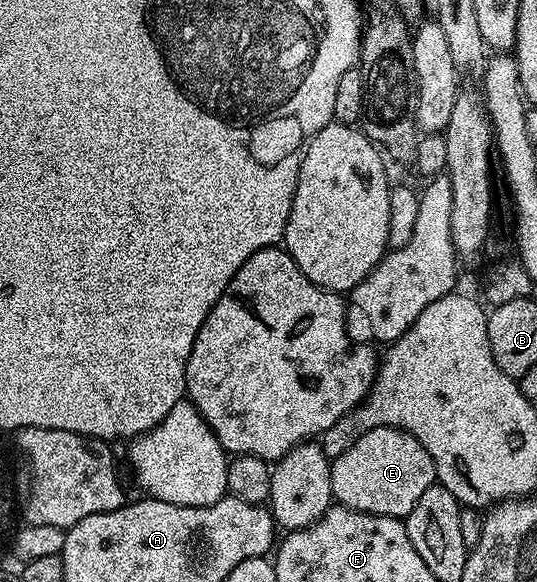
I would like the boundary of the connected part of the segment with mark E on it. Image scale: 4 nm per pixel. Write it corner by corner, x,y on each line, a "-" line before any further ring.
390,426
375,428
359,436
347,452
331,462
334,499
342,506
368,514
404,520
411,508
415,508
415,500
436,482
435,464
431,456
427,456
427,448
423,448
415,436

